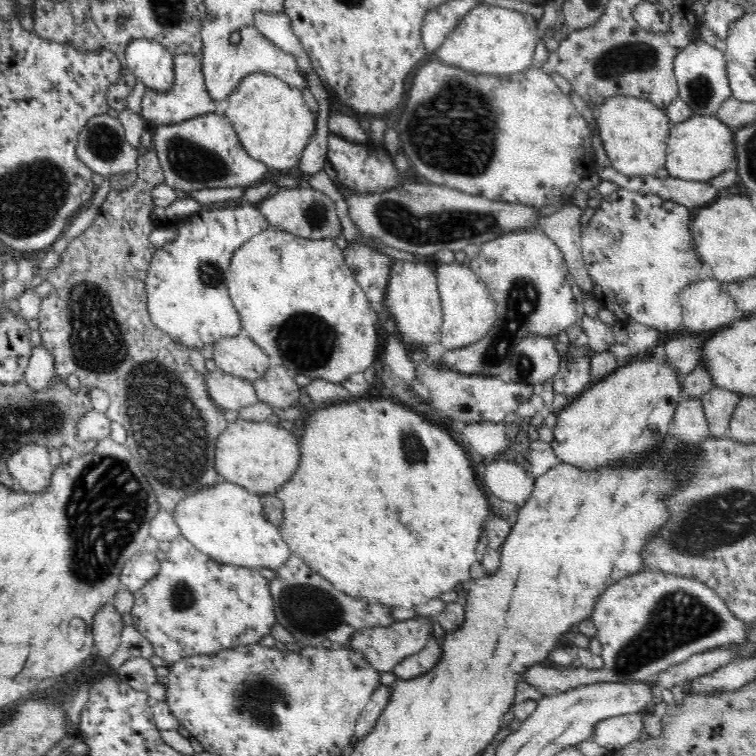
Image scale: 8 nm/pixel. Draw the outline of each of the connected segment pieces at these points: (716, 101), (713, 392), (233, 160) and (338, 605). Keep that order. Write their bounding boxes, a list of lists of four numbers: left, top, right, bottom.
[[673,40,732,116],[701,386,741,439],[152,113,269,190],[269,554,395,647]]

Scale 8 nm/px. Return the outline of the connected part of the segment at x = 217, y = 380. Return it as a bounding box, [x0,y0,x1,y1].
[204,369,258,411]

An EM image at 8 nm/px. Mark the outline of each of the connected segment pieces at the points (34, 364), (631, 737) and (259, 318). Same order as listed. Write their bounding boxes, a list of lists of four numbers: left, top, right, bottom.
[[23,345,57,390],[592,711,649,751],[228,228,380,384]]

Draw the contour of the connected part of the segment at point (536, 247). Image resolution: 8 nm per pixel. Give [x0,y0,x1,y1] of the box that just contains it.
[438,226,585,377]

